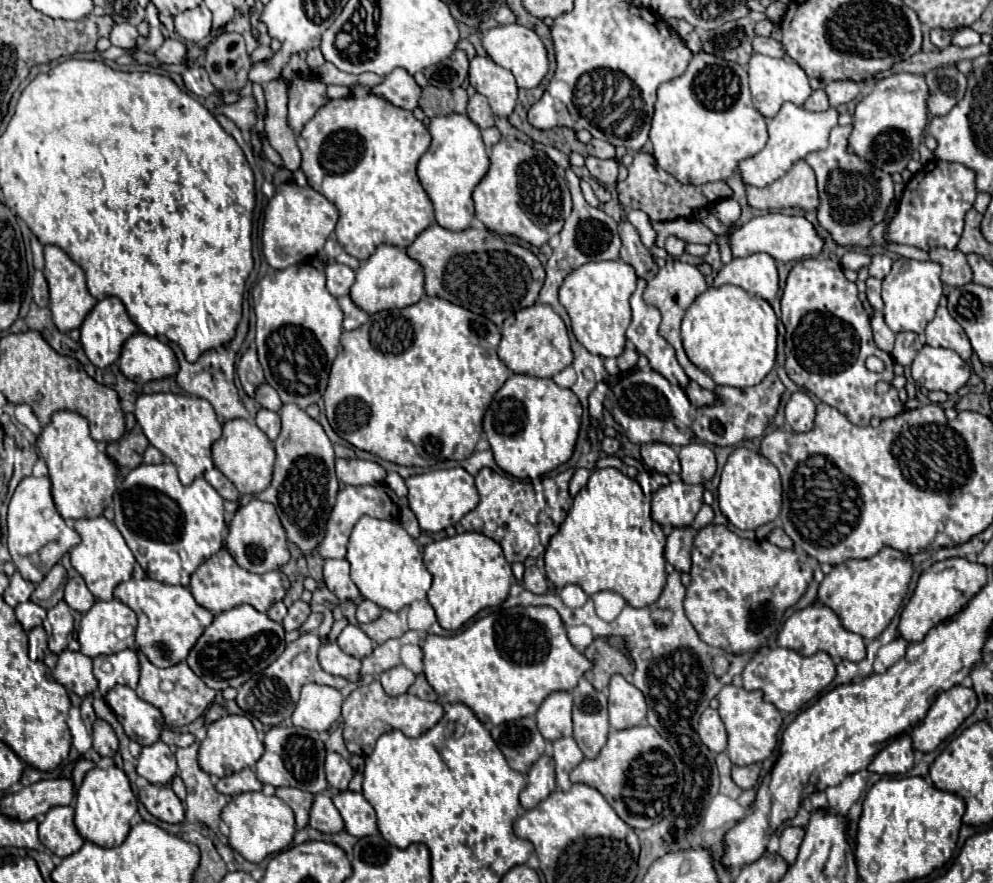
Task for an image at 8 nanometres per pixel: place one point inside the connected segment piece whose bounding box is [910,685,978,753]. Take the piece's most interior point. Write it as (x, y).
(948, 712)

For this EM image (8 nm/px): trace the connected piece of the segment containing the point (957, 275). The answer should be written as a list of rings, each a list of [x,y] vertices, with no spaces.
[[[934,247],[928,251],[930,259],[940,263],[942,267],[942,281],[946,285],[952,285],[952,287],[960,287],[960,285],[966,285],[972,281],[972,269],[964,257],[964,253],[960,253],[958,249],[954,251],[948,251],[944,247]]]

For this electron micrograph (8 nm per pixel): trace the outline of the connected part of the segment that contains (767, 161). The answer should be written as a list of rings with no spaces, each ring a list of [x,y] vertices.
[[[784,103],[782,109],[776,113],[776,117],[768,119],[768,135],[770,137],[768,137],[766,147],[758,155],[748,157],[738,165],[742,183],[754,185],[760,189],[768,187],[770,183],[774,183],[776,179],[786,175],[786,171],[790,171],[790,167],[796,161],[804,159],[808,153],[826,149],[828,133],[836,125],[836,121],[838,121],[836,109],[828,109],[824,113],[810,113],[804,107],[796,107],[794,103]]]

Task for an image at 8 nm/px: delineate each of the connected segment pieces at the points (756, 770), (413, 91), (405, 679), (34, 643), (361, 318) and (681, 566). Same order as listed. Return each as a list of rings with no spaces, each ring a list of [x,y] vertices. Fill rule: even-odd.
[[[746,765],[746,767],[732,767],[732,779],[740,789],[750,789],[756,785],[760,775],[760,765]]]
[[[394,69],[390,75],[386,75],[386,79],[382,83],[374,85],[370,89],[370,93],[386,99],[394,107],[412,111],[418,105],[420,87],[416,85],[414,77],[408,75],[404,69]]]
[[[398,665],[390,671],[384,671],[380,677],[380,683],[388,695],[396,697],[396,695],[406,693],[408,687],[414,683],[414,679],[416,679],[416,675],[410,669],[406,669],[404,665]]]
[[[34,627],[34,629],[28,633],[28,637],[30,637],[30,651],[32,651],[32,653],[36,653],[36,655],[38,655],[38,659],[40,659],[42,655],[46,655],[46,653],[48,653],[48,645],[46,645],[46,631],[44,631],[44,627]]]
[[[350,295],[338,297],[338,303],[340,303],[342,311],[344,311],[344,329],[356,329],[356,327],[360,327],[362,323],[366,323],[366,319],[370,317],[364,309],[360,309],[360,307],[352,301]]]
[[[678,527],[668,535],[666,541],[666,549],[664,549],[664,557],[670,565],[674,565],[676,571],[680,573],[688,573],[692,567],[692,559],[690,559],[690,547],[694,543],[694,535],[698,531],[694,527]]]

